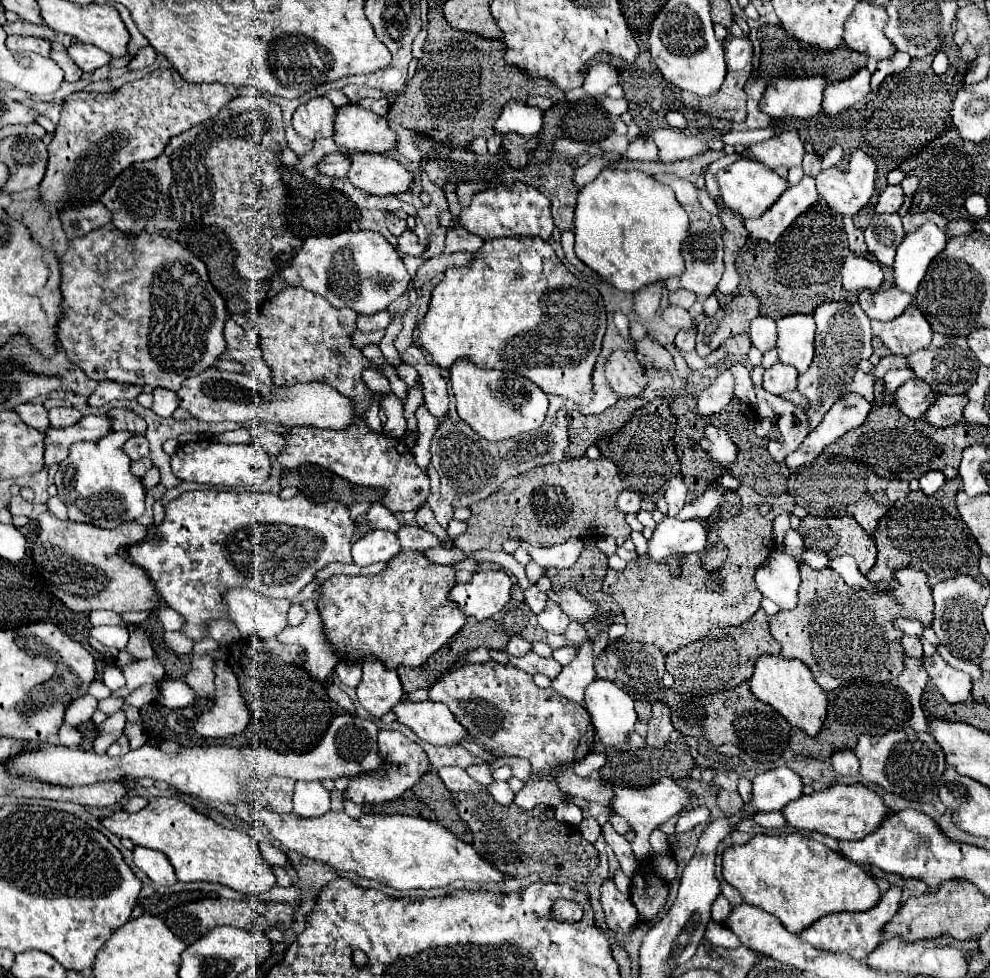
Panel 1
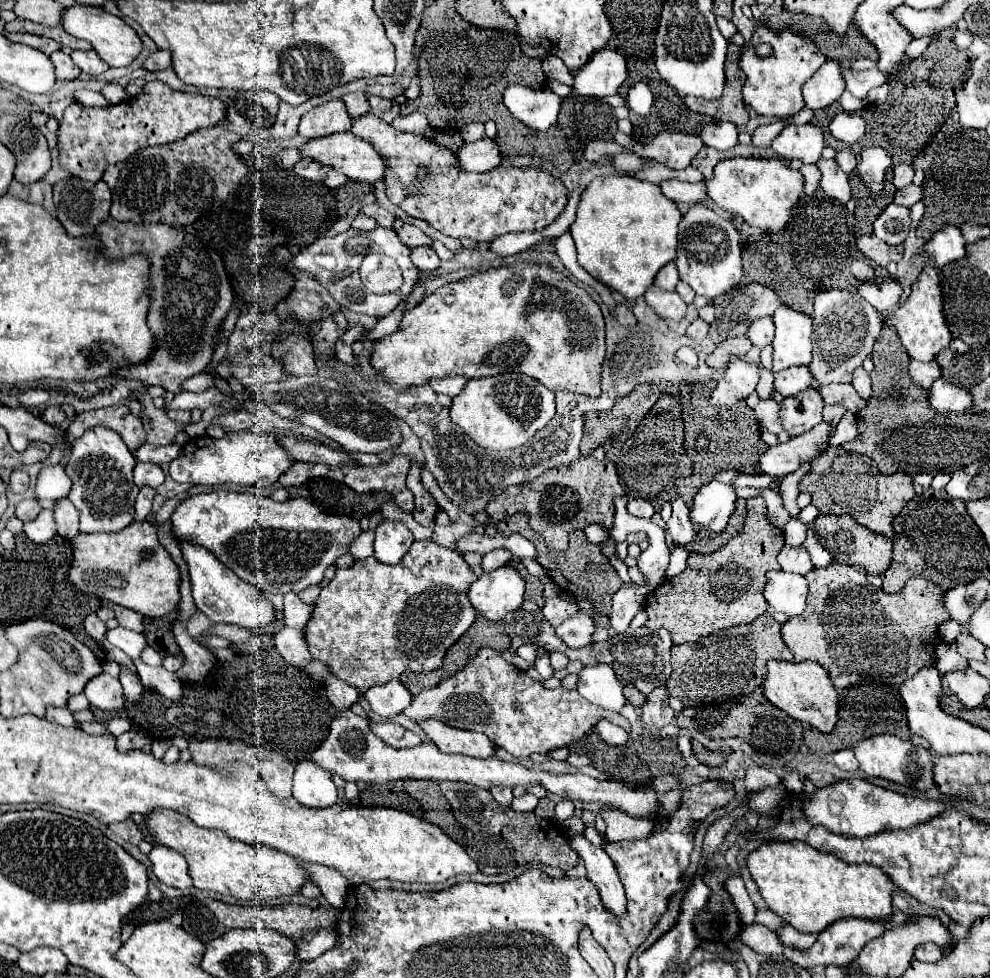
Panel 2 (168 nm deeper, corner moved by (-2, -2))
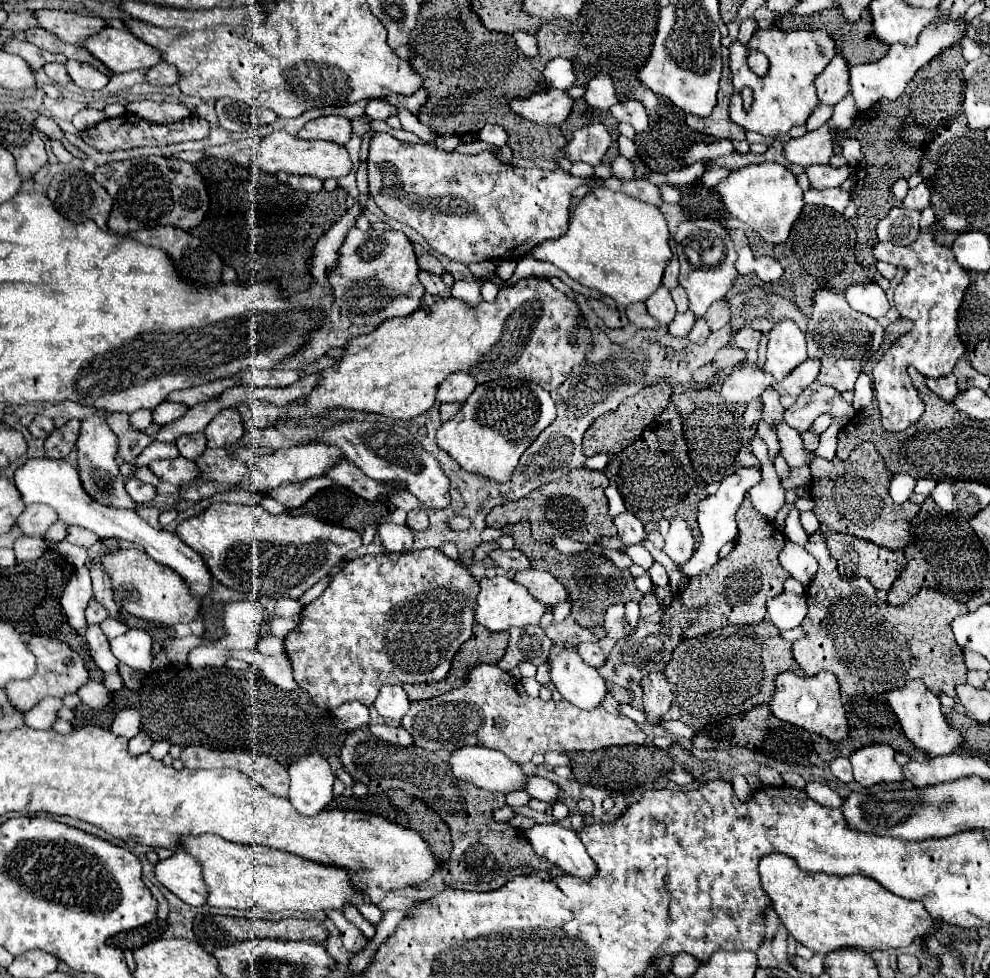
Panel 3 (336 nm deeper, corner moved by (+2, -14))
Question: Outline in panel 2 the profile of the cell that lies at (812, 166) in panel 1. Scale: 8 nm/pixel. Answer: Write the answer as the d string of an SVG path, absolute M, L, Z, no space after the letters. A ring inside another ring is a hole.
M803 164L801 174L805 176L805 194L811 196L817 188L819 188L819 180L821 180L821 172L815 164Z

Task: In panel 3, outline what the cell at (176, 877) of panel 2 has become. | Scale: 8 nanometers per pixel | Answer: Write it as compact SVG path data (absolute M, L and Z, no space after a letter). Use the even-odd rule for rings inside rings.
M175 852L167 860L159 860L155 866L155 880L181 898L185 904L203 906L207 888L201 878L199 862L185 852Z

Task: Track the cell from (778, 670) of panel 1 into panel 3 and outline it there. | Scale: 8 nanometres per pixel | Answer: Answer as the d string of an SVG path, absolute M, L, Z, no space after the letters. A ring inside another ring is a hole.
M783 672L775 678L775 694L769 702L769 710L783 722L799 726L807 732L819 734L831 742L839 742L847 736L847 718L843 704L839 700L837 678L829 672L817 676L797 676L793 672Z

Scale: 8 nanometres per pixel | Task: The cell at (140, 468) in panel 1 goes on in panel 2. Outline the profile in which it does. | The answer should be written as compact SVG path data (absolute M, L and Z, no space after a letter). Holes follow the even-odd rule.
M137 462L133 476L135 476L135 484L137 484L139 488L143 488L143 486L157 488L157 486L161 486L163 480L165 480L163 470L161 470L157 464L151 464L151 462Z

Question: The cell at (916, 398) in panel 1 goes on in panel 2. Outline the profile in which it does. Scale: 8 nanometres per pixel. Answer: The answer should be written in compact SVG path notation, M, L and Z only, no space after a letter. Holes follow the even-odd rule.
M939 378L929 390L929 404L937 412L967 412L973 406L973 396L969 390Z

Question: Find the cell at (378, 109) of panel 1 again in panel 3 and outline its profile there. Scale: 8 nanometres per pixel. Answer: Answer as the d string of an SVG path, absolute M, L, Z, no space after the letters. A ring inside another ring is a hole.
M369 100L367 104L367 116L373 120L387 120L389 116L395 116L397 108L383 102L383 100Z

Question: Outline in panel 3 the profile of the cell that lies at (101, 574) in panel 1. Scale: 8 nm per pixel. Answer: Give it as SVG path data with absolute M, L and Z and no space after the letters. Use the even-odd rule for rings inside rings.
M129 548L105 554L101 558L101 566L111 578L113 598L123 612L129 612L157 626L191 622L199 614L201 604L195 604L195 600L191 600L191 594L187 592L187 584L183 584L183 578L175 576L171 568L163 568L161 564L151 560L143 550Z

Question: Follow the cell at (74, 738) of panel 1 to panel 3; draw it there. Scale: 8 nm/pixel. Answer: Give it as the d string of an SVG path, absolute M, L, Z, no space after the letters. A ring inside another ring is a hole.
M45 698L25 714L25 724L33 728L51 730L53 724L57 722L57 712L61 706L63 702L59 698Z

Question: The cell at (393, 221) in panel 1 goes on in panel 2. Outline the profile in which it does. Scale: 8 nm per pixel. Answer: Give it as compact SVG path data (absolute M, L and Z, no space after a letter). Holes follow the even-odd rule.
M403 224L403 228L397 234L399 234L399 238L409 248L415 248L415 246L431 246L433 244L433 240L425 232L421 232L417 226L413 226L413 224Z

